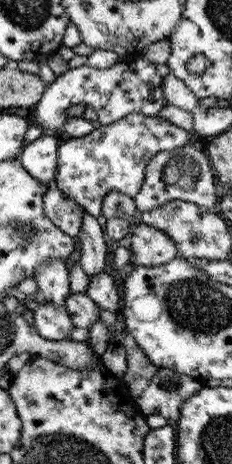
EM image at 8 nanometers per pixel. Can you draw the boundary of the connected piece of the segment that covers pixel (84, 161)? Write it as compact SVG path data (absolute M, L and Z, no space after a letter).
M131 112L102 125L94 124L88 134L75 139L61 139L57 149L55 188L80 205L90 216L99 218L102 198L108 192L122 192L134 198L144 180L144 168L152 156L187 146L194 134L158 115Z

